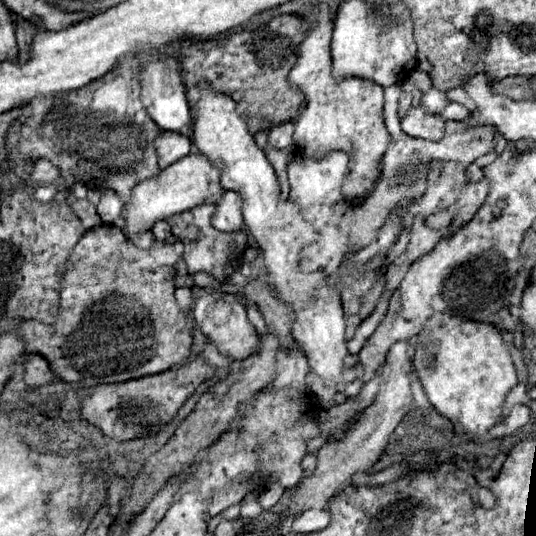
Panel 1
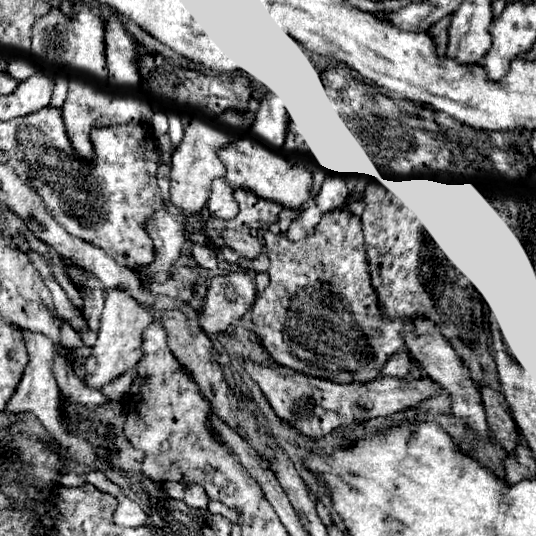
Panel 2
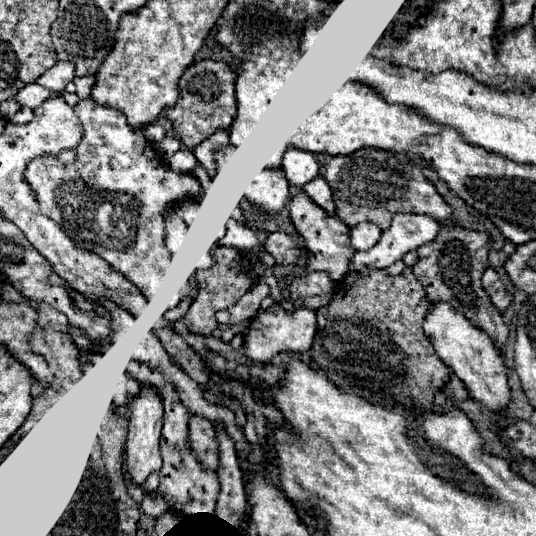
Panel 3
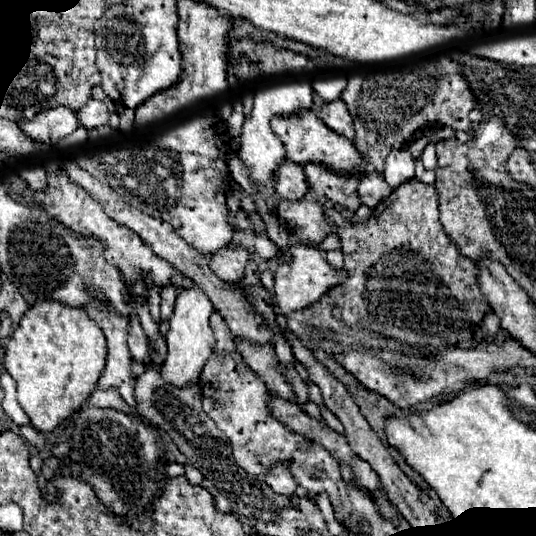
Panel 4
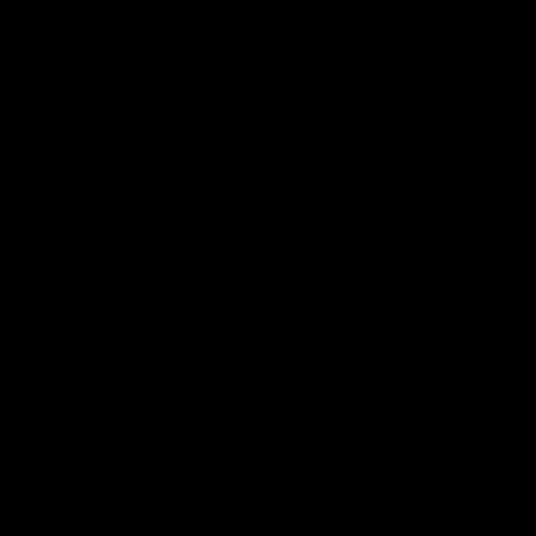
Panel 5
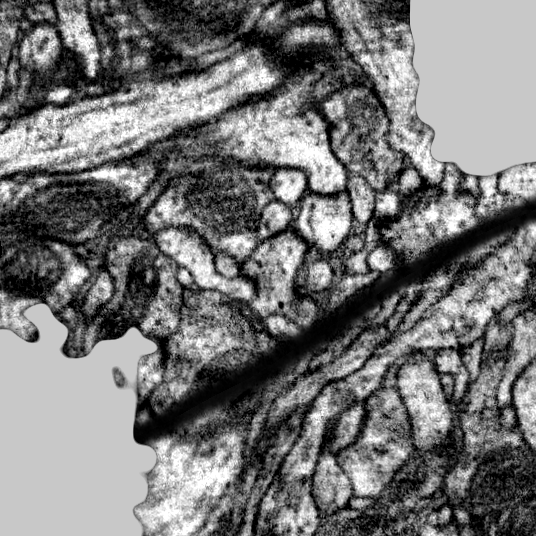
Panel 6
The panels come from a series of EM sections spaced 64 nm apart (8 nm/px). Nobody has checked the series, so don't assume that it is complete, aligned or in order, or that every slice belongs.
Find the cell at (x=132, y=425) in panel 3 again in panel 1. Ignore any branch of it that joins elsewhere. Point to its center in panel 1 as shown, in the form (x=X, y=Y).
(x=319, y=320)

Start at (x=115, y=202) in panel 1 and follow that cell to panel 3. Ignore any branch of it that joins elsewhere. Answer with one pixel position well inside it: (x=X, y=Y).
(x=364, y=236)

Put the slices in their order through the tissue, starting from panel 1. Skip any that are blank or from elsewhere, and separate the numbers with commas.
1, 2, 4, 6, 3

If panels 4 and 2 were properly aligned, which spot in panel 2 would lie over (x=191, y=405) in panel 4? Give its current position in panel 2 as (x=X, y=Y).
(x=108, y=418)

